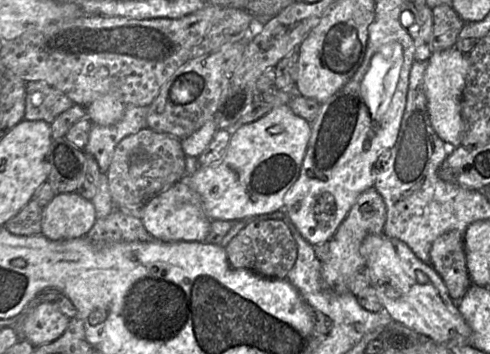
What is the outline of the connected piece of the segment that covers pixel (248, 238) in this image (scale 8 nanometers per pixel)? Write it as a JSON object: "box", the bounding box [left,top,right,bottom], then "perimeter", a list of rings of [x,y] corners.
{"box":[226,220,297,279],"perimeter":[[[256,220],[246,226],[229,242],[226,255],[231,267],[245,269],[270,279],[286,279],[297,259],[296,241],[283,220]]]}

